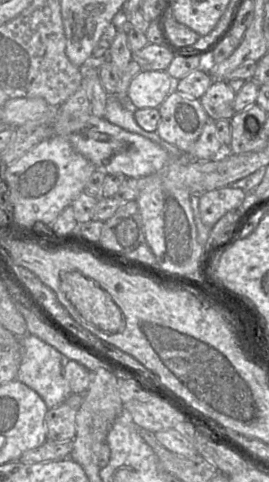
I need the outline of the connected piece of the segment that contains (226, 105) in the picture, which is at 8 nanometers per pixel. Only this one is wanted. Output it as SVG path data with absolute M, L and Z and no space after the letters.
M214 80L199 99L209 119L230 120L235 114L233 101L235 92L224 80Z

